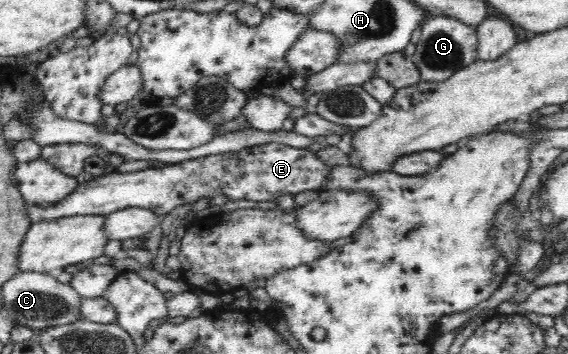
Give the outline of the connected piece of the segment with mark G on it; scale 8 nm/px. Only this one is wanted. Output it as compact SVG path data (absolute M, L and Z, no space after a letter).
M432 16L424 22L421 31L420 40L415 44L415 53L409 60L417 66L422 81L430 83L446 81L457 70L476 61L476 53L478 53L477 28L468 26L455 18Z

